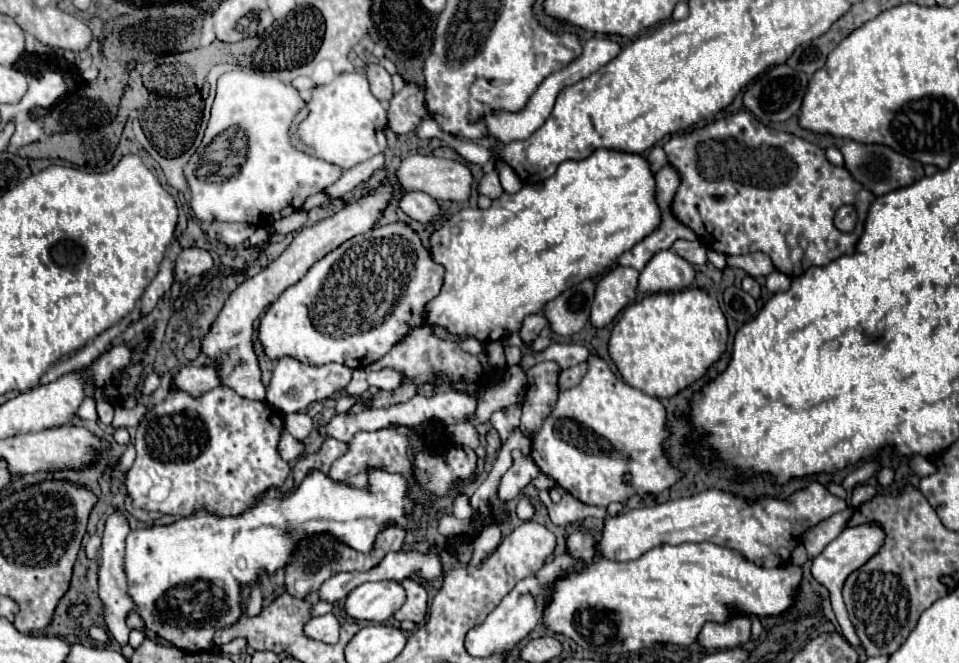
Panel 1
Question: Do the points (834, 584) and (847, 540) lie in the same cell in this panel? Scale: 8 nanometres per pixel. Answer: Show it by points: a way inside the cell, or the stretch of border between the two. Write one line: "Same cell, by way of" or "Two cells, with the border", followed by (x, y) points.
Same cell, by way of (850, 565)

